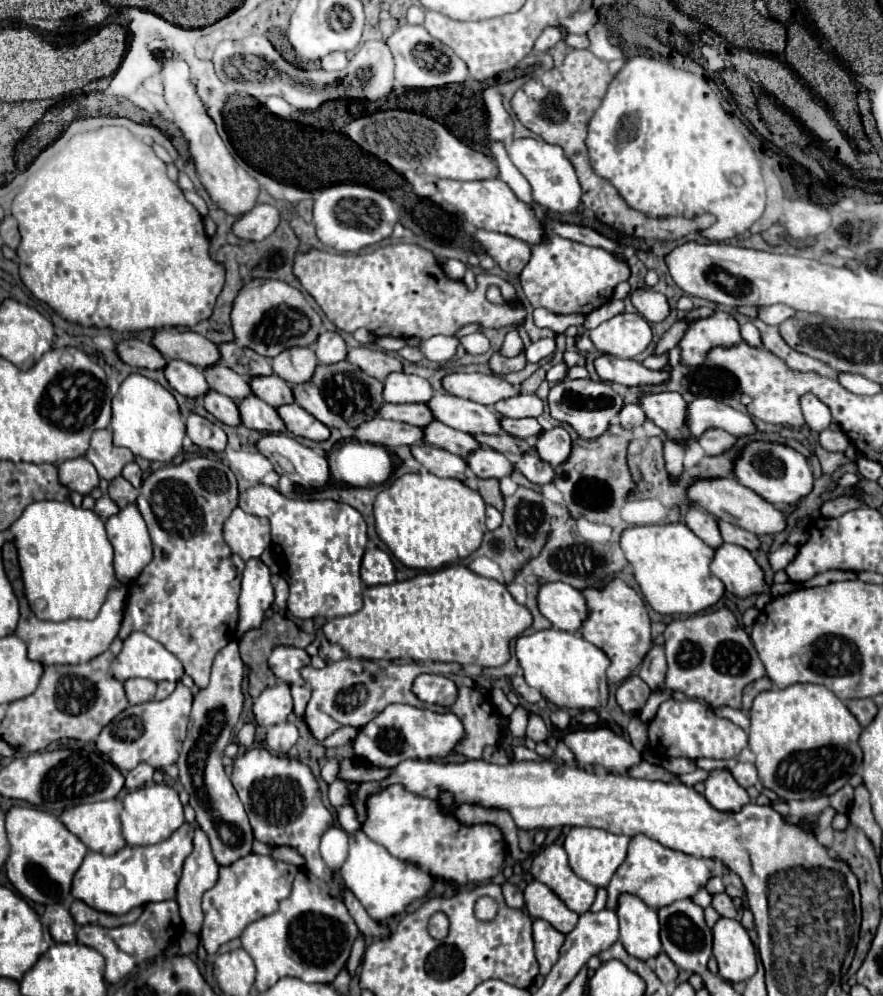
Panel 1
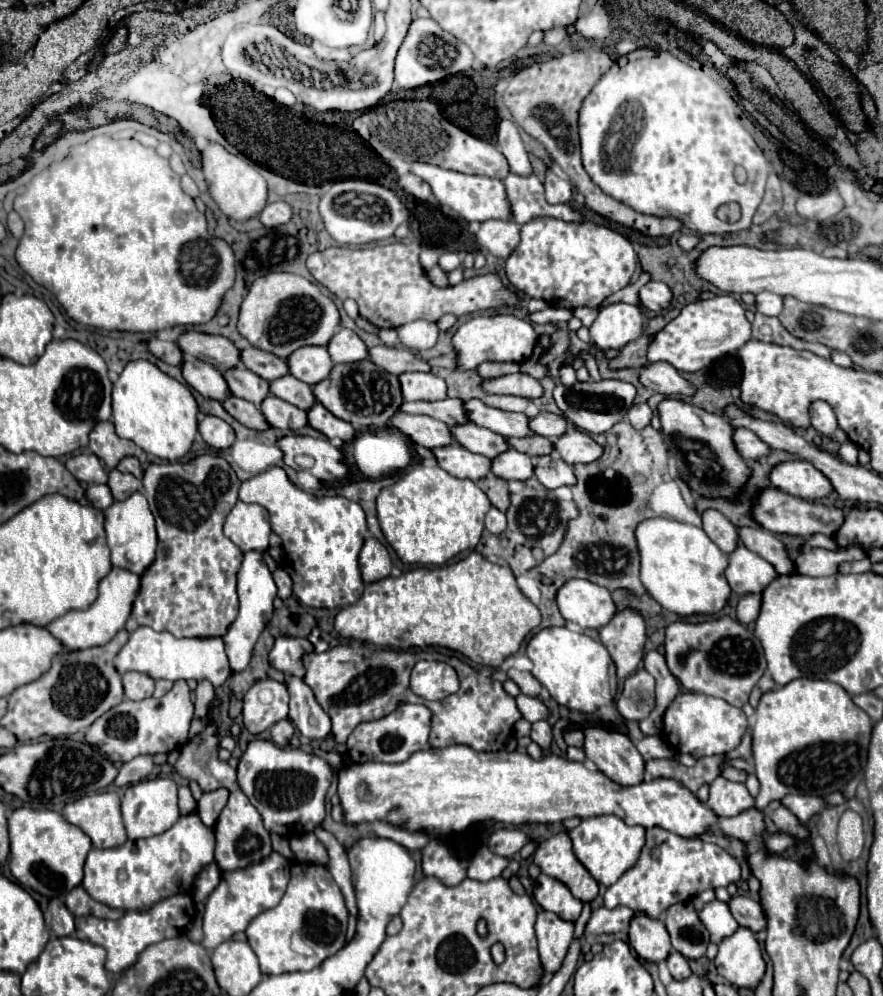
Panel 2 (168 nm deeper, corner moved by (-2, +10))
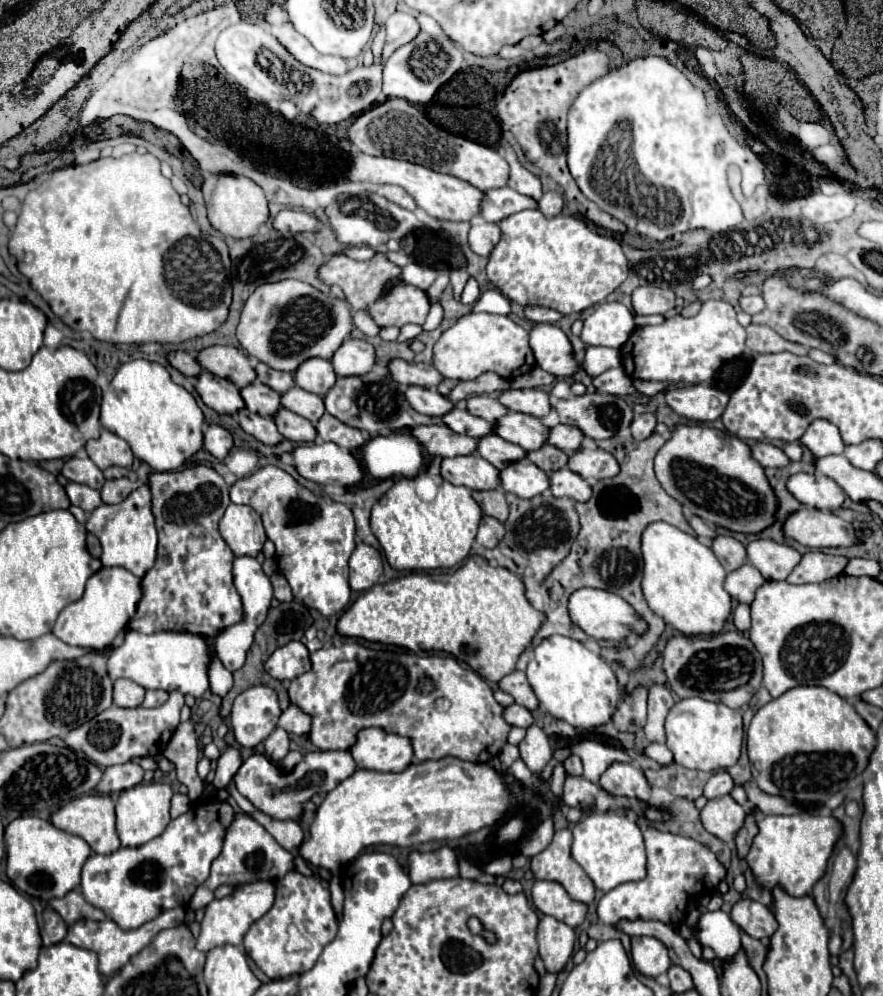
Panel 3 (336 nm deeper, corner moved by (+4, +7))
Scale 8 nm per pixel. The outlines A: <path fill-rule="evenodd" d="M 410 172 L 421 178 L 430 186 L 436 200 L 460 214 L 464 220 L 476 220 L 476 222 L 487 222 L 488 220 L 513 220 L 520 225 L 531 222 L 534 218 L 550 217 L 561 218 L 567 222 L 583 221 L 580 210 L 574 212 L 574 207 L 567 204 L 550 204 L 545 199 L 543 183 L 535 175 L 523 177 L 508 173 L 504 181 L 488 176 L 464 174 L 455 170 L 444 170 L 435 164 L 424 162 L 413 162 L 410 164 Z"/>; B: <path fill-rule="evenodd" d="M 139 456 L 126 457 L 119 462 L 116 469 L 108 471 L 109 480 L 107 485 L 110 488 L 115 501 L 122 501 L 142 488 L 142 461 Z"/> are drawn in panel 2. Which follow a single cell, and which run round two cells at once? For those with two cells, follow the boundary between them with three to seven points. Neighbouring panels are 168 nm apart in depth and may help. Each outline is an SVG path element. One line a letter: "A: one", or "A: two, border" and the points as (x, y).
A: two, border (503, 181), (506, 200), (510, 218)
B: two, border (116, 469), (132, 473), (140, 479)

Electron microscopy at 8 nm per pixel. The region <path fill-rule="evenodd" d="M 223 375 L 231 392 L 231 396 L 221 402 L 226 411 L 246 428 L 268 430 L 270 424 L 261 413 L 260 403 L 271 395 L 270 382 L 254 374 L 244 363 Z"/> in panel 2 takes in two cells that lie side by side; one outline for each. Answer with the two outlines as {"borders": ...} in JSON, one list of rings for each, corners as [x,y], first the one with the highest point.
{"borders":[[[[241,363],[237,368],[231,368],[223,375],[231,395],[253,402],[258,407],[267,396],[271,395],[270,382],[260,378],[258,374],[254,374],[244,366],[244,363]]],[[[231,395],[221,403],[226,411],[238,420],[240,424],[246,426],[246,428],[257,431],[268,430],[268,428],[270,428],[270,424],[265,421],[260,407],[253,404],[253,402],[248,402],[248,400]]]]}

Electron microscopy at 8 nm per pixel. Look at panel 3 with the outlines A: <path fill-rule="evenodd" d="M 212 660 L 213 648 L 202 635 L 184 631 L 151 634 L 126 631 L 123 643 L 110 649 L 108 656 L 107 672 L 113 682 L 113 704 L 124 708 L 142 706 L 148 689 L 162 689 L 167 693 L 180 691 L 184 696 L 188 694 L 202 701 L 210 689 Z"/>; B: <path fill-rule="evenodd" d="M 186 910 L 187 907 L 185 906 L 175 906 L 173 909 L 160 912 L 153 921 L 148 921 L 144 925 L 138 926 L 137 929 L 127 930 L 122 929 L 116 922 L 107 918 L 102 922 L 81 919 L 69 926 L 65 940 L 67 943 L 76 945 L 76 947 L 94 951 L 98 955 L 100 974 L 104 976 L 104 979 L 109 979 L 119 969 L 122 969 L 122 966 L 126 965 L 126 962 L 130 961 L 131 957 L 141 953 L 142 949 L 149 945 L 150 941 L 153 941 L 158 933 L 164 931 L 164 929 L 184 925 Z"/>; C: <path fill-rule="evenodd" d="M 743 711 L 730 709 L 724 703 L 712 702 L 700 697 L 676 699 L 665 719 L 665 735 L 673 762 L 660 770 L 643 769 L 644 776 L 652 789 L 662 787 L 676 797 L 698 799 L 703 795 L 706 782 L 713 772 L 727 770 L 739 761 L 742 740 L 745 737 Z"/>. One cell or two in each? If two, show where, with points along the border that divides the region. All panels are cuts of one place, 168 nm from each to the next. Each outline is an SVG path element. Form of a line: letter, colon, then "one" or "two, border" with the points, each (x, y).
A: two, border (113, 682), (117, 678), (125, 677), (147, 689)
B: one
C: two, border (673, 762), (688, 768), (712, 772)

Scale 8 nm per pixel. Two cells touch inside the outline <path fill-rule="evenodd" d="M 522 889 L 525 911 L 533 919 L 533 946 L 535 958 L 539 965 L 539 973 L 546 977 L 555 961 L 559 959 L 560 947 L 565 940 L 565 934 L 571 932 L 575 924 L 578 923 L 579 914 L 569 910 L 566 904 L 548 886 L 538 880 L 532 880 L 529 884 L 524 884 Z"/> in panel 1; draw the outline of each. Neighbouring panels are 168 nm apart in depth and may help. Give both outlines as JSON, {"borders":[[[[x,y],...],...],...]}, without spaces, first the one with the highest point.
{"borders":[[[[532,880],[522,886],[525,911],[531,919],[546,920],[558,932],[567,934],[578,923],[579,914],[569,910],[566,904],[538,880]]],[[[533,919],[532,935],[539,973],[546,977],[555,961],[559,959],[560,947],[565,940],[565,934],[558,932],[546,920]]]]}

